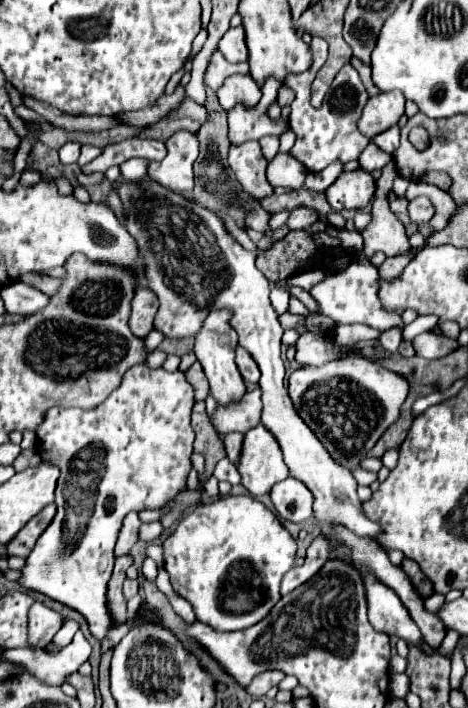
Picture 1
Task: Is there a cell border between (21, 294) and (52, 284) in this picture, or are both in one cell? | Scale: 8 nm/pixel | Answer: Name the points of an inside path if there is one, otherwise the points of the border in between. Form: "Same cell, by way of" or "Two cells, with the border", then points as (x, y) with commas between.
Two cells, with the border (20, 282), (22, 282), (22, 284), (27, 284), (28, 286), (35, 288), (36, 290), (41, 290), (41, 292), (47, 294), (50, 297)

